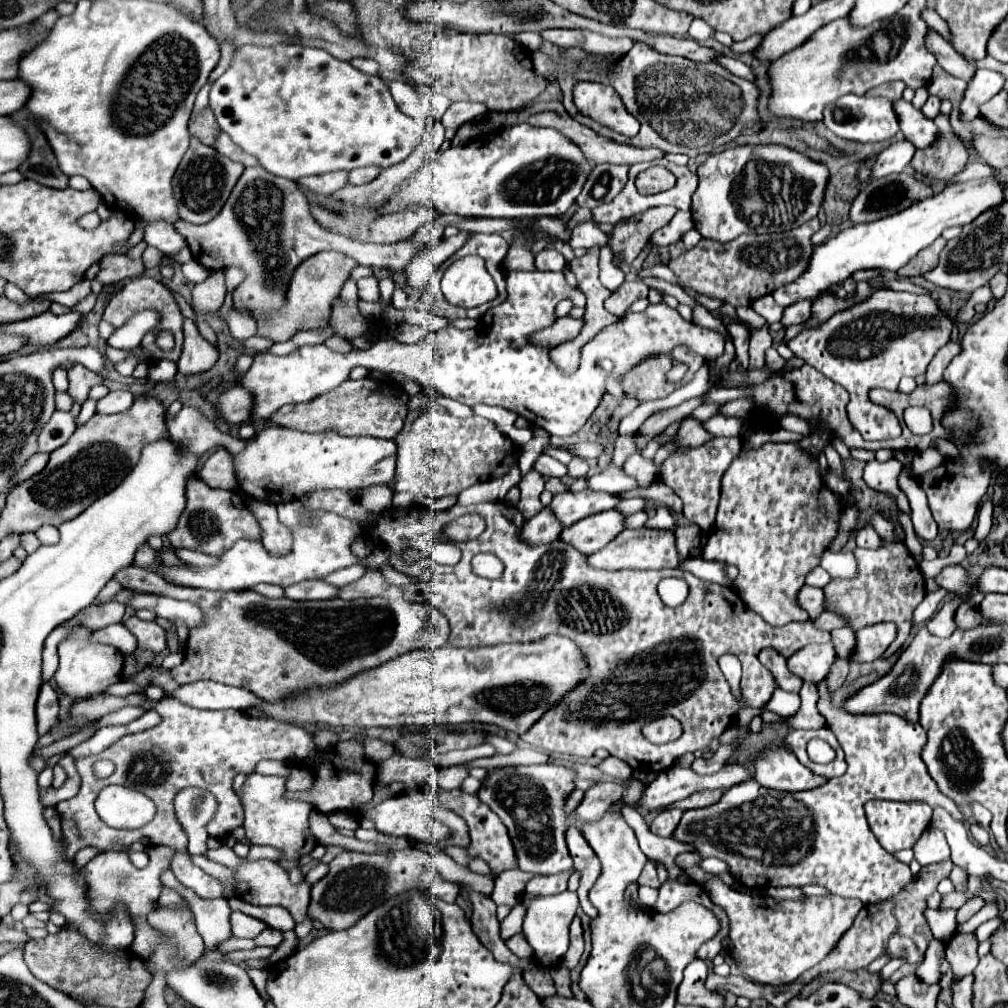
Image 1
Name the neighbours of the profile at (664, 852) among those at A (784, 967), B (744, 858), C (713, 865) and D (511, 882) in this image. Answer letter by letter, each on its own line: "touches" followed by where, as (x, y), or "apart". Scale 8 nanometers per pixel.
A: touches (680, 867)
B: touches (682, 843)
C: apart
D: apart

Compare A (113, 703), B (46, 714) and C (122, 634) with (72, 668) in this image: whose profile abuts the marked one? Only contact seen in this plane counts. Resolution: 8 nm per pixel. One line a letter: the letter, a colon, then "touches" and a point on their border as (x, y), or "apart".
A: touches (91, 697)
B: touches (55, 687)
C: touches (104, 643)

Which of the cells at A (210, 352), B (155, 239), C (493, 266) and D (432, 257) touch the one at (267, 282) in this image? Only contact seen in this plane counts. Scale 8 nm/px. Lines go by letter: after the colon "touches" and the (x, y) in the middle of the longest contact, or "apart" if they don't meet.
A: apart
B: touches (181, 234)
C: touches (486, 232)
D: touches (421, 250)

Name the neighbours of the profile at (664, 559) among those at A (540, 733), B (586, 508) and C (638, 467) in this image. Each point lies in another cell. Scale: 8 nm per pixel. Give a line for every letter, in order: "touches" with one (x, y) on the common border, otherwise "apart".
A: touches (625, 568)
B: apart
C: apart

